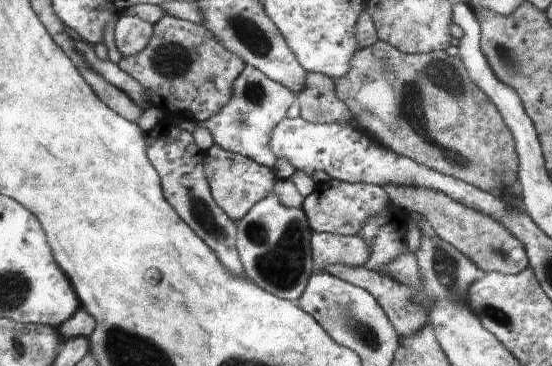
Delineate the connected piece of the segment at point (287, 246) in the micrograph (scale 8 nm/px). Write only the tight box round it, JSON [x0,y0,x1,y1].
[234,191,316,303]

